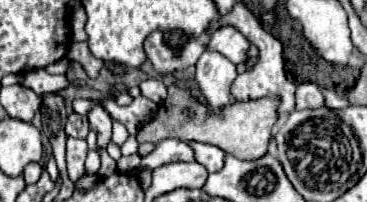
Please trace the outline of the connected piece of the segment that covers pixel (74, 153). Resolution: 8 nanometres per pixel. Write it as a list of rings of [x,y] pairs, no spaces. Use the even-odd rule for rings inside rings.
[[[68,138],[68,142],[66,142],[66,162],[68,162],[68,176],[70,176],[72,182],[76,182],[84,174],[86,154],[88,154],[86,140]]]

